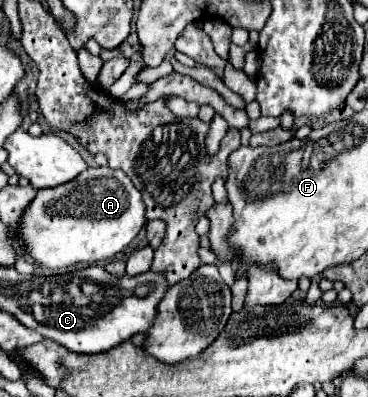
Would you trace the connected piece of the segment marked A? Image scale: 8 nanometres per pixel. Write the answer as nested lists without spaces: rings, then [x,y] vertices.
[[[90,167],[66,185],[38,191],[36,199],[30,203],[22,217],[20,237],[26,243],[28,255],[36,263],[50,269],[68,269],[72,265],[90,265],[114,259],[120,251],[124,251],[124,247],[130,245],[130,241],[140,233],[144,225],[146,205],[130,177],[124,171],[116,171],[112,167]]]

